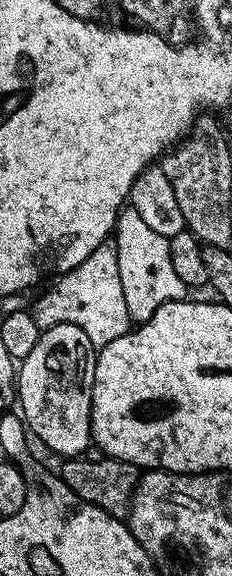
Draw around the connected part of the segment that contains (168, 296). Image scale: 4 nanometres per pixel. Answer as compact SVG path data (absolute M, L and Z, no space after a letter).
M131 205L125 206L116 218L114 246L118 253L118 277L122 279L122 294L126 296L126 309L133 324L150 321L150 317L154 317L162 305L185 298L184 283L178 273L174 273L174 265L170 262L168 239L162 237L162 233L154 233L154 229L149 229L138 209Z

